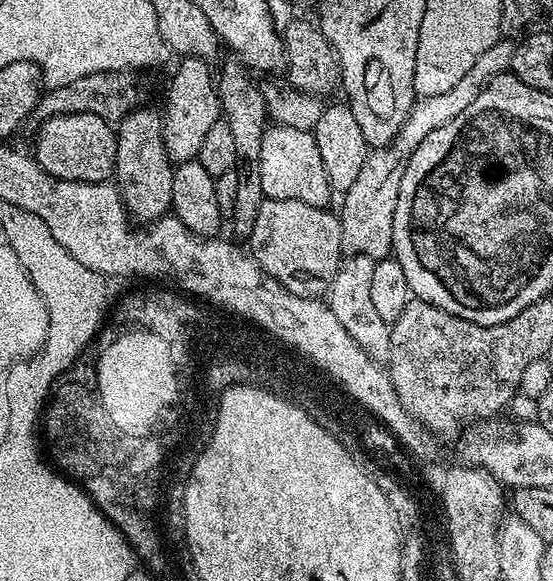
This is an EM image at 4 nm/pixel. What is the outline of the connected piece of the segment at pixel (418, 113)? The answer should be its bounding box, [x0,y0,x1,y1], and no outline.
[339,38,514,262]

